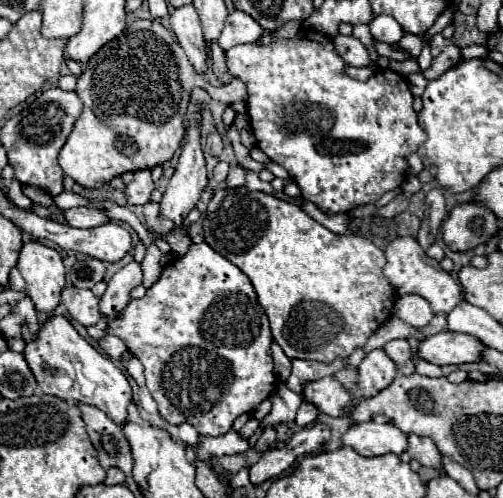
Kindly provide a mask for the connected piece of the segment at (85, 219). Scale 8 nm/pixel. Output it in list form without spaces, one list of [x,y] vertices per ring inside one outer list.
[[[74,207],[66,209],[66,223],[70,227],[80,227],[80,229],[90,229],[108,223],[108,217],[100,209],[88,209],[88,207]]]

